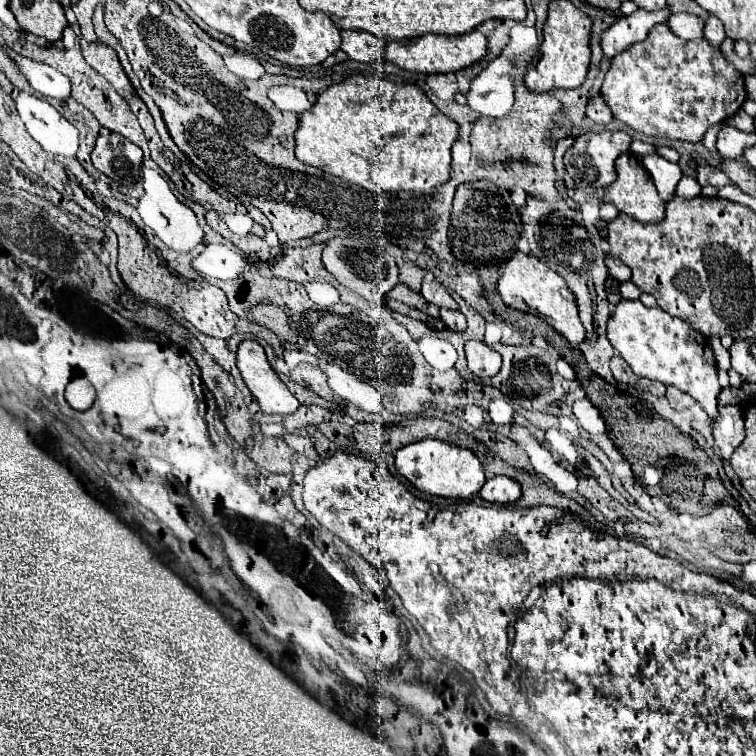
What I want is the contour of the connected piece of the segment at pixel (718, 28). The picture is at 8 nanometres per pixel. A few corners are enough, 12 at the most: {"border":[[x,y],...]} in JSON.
{"border":[[710,16],[704,26],[704,38],[714,48],[726,38],[722,22]]}

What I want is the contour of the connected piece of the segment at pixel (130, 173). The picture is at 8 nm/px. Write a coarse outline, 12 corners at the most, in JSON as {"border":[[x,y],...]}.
{"border":[[114,132],[98,136],[92,164],[110,180],[140,180],[142,150]]}

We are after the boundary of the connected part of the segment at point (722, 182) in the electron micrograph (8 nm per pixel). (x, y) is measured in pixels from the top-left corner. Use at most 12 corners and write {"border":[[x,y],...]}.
{"border":[[704,158],[698,160],[700,186],[716,188],[734,186],[722,170],[710,166]]}

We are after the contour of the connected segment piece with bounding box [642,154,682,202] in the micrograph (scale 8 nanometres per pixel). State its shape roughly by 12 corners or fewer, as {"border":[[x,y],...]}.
{"border":[[660,154],[642,158],[658,194],[668,202],[682,178],[678,164]]}

